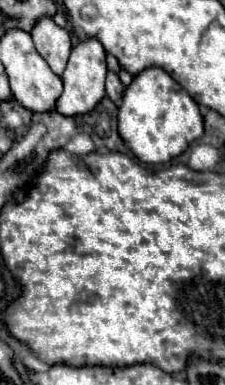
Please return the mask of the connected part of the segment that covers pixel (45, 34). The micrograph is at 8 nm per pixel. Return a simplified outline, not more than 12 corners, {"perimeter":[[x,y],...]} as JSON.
{"perimeter":[[51,17],[31,31],[37,53],[55,75],[71,55],[69,33]]}

